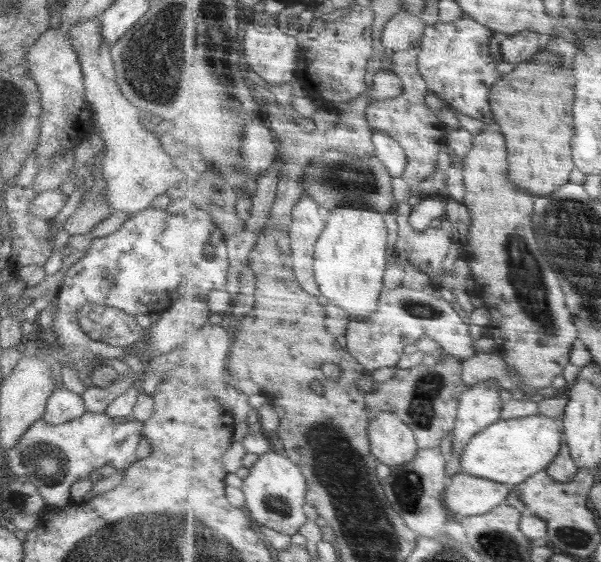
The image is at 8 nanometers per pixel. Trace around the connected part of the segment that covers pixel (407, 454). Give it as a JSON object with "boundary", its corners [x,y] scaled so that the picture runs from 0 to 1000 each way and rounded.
{"boundary":[[[652,733],[617,740],[612,774],[619,783],[619,808],[654,831],[686,824],[702,799],[689,763]]]}

